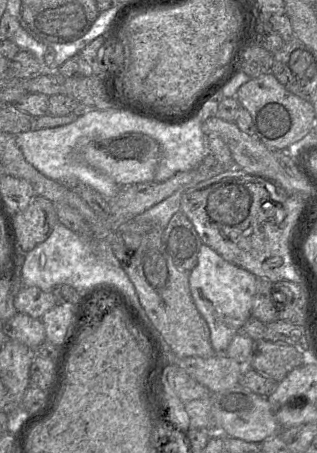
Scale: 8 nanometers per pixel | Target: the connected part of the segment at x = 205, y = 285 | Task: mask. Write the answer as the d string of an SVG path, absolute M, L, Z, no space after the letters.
M202 244L195 268L189 272L193 302L210 330L210 341L217 353L224 353L233 337L241 332L251 316L257 277L225 259L208 245Z

